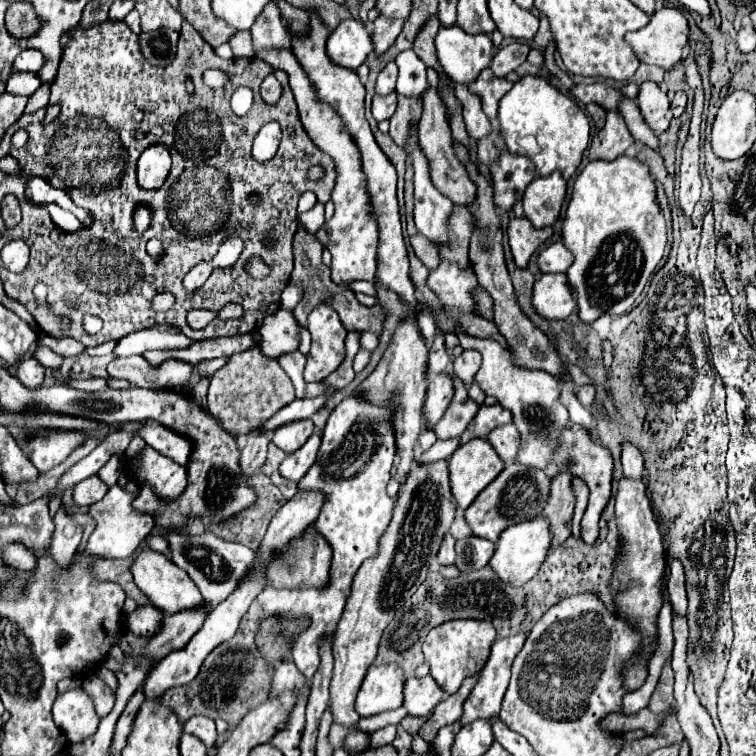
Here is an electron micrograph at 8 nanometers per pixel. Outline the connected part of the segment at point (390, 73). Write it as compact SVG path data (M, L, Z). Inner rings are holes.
M388 62L384 66L384 70L378 74L378 80L376 80L376 94L384 96L384 94L390 94L394 92L394 86L396 86L396 64L394 62Z

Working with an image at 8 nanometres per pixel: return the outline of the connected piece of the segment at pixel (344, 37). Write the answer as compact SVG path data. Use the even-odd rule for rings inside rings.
M356 18L342 20L338 28L330 32L326 52L334 64L356 70L372 52L370 30Z

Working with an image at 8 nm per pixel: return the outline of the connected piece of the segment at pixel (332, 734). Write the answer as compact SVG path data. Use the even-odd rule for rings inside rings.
M333 723L329 732L329 741L334 749L341 748L343 746L343 740L348 733L348 729Z

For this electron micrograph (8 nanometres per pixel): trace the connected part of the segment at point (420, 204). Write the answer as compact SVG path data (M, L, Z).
M408 122L408 158L414 166L414 222L428 240L444 240L444 220L452 210L452 200L436 190L430 178L430 162L418 142L418 122Z

